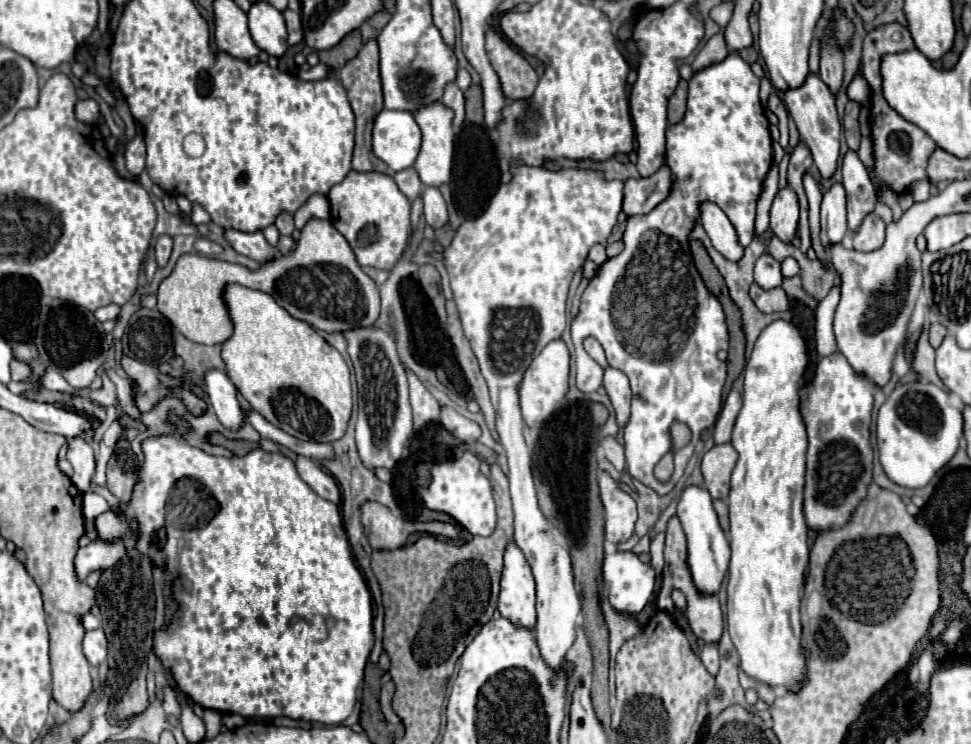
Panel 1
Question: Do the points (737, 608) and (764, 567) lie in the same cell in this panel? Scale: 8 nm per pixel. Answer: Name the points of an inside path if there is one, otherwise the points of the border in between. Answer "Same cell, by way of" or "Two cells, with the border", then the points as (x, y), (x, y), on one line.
Same cell, by way of (746, 586)

